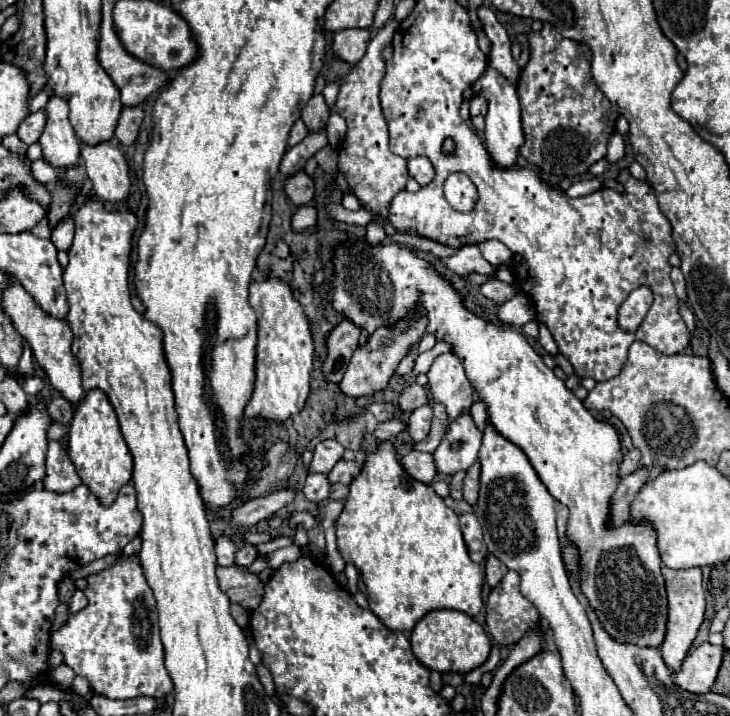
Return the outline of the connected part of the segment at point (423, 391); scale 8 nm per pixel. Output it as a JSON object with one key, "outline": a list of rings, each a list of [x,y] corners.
{"outline":[[[412,384],[408,386],[402,394],[400,394],[400,400],[398,400],[398,408],[402,412],[412,412],[424,404],[430,402],[430,394],[428,394],[428,388],[426,386],[420,386],[420,384]]]}

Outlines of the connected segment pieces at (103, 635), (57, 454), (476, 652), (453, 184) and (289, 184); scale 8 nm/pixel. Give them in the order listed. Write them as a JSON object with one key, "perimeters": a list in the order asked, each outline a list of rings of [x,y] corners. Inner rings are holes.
{"perimeters":[[[[120,556],[112,568],[88,576],[84,594],[88,606],[72,614],[68,622],[52,634],[50,648],[60,650],[64,662],[76,674],[88,678],[94,694],[117,700],[137,696],[164,700],[174,684],[164,668],[156,600],[138,564],[138,556]]],[[[60,440],[48,442],[48,454],[46,454],[46,476],[44,476],[44,488],[52,492],[70,492],[76,486],[80,486],[82,480]]],[[[432,610],[416,622],[410,632],[412,652],[430,670],[438,672],[470,672],[484,664],[490,654],[490,640],[484,628],[468,614],[458,610]]],[[[463,173],[450,175],[443,186],[446,200],[460,212],[470,212],[478,200],[478,190],[474,182]]],[[[298,170],[294,174],[290,174],[286,178],[286,194],[288,198],[296,204],[296,206],[306,206],[312,202],[312,198],[316,196],[316,188],[314,188],[314,180],[304,172]]]]}

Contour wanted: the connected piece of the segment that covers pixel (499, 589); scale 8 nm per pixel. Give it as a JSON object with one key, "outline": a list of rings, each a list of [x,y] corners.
{"outline":[[[508,572],[502,582],[498,582],[498,586],[492,588],[488,600],[486,600],[486,626],[488,626],[488,632],[492,634],[492,638],[498,642],[498,644],[504,644],[504,646],[512,646],[516,644],[524,634],[528,634],[530,630],[538,628],[540,626],[540,614],[536,610],[536,606],[522,596],[520,592],[520,576],[518,572]]]}

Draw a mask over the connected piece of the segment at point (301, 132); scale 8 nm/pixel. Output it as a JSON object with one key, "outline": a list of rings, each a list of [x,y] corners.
{"outline":[[[298,120],[298,122],[292,126],[292,130],[290,130],[288,144],[290,144],[290,146],[296,146],[298,142],[302,142],[302,140],[306,138],[306,134],[308,134],[308,130],[306,130],[306,124],[304,124],[302,120]]]}

